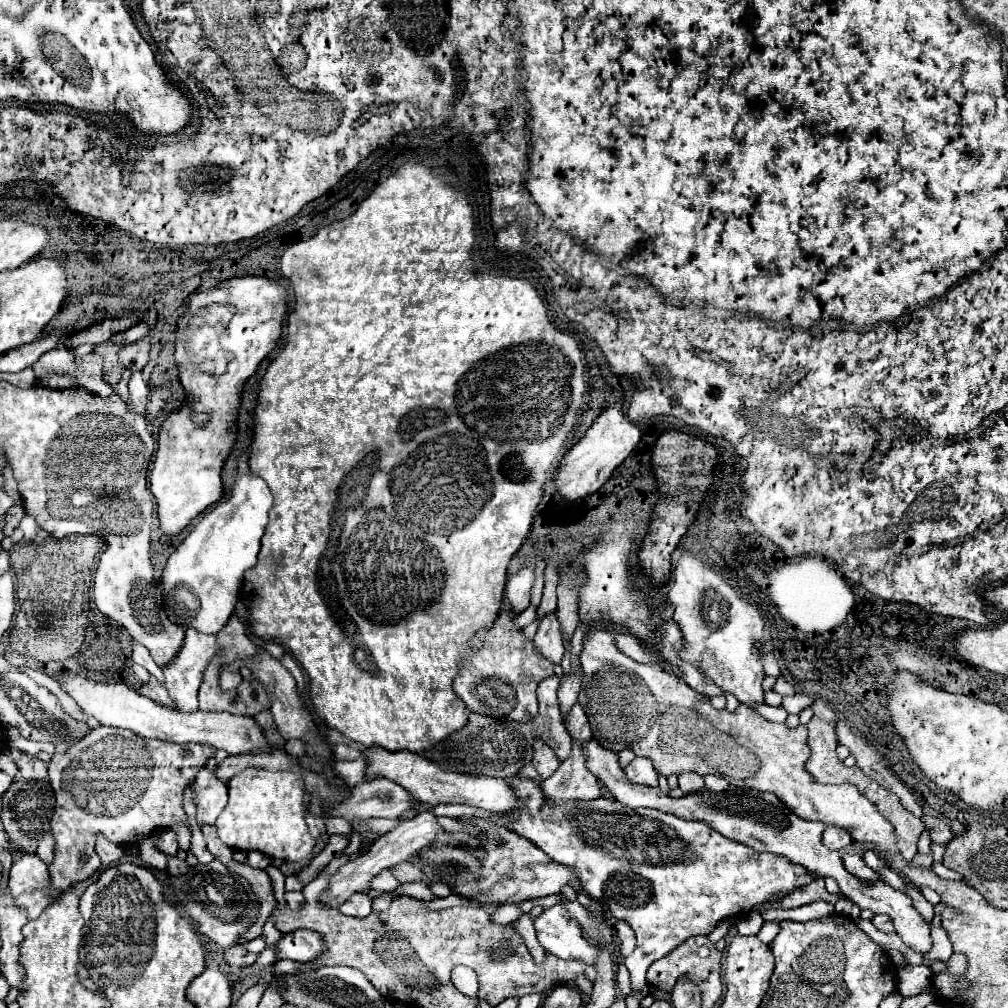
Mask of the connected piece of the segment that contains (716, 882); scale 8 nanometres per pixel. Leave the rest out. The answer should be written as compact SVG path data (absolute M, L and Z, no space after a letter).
M511 778L513 788L525 796L525 804L529 804L529 812L513 812L517 822L509 828L533 844L537 844L549 858L559 864L577 868L581 876L581 884L585 892L597 900L603 910L607 910L615 920L627 922L637 936L637 948L633 954L625 958L625 966L631 974L633 992L641 990L643 996L649 994L649 986L645 982L647 968L675 950L681 942L691 936L707 936L713 932L717 922L723 918L735 918L749 914L755 906L771 902L773 898L781 900L789 896L793 890L809 886L817 876L791 864L783 856L773 856L769 852L755 852L753 848L727 840L707 824L685 820L673 814L665 814L649 808L629 808L613 798L597 798L591 802L567 802L559 808L549 808L543 802L543 794L539 784L529 784L529 780Z

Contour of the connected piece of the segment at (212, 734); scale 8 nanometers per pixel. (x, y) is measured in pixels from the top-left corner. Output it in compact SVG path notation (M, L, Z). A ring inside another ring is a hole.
M69 676L59 678L61 688L79 704L79 708L97 720L101 720L103 726L119 726L133 730L135 734L143 738L157 738L165 742L175 744L187 744L187 742L199 742L199 744L211 744L215 748L225 750L227 754L245 754L245 752L257 752L257 750L269 750L269 744L257 726L257 722L251 716L237 716L229 712L181 712L177 708L165 708L163 704L157 704L135 690L131 690L125 684L101 684L91 682L81 676Z

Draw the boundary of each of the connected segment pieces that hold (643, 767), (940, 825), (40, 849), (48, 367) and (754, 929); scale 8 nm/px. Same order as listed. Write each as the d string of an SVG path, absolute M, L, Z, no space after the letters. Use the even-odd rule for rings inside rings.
M633 758L627 766L625 766L625 776L635 782L635 784L647 784L647 786L659 786L657 782L657 772L651 764L649 758Z
M921 816L921 820L925 822L927 828L931 828L931 838L933 842L939 842L939 844L947 844L951 838L953 838L953 832L949 828L949 824L945 820L939 820L939 818L933 818L933 816Z
M45 834L45 838L41 838L35 854L37 854L39 858L45 858L45 856L47 856L47 860L53 860L53 848L55 848L55 844L53 844L52 835Z
M55 348L55 350L49 350L47 354L43 354L35 364L33 364L33 370L35 370L35 376L41 378L49 372L65 372L65 374L73 374L77 372L75 370L75 364L73 364L73 352L67 350L67 348Z
M759 914L759 916L751 916L751 918L747 918L747 922L743 924L743 934L741 934L741 936L755 936L755 934L761 930L761 926L763 926L761 914Z

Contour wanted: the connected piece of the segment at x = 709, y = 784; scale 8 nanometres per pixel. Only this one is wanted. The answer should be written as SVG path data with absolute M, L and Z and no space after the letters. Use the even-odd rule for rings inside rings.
M709 774L703 777L705 786L711 792L723 792L727 790L729 783L722 777L716 774Z

